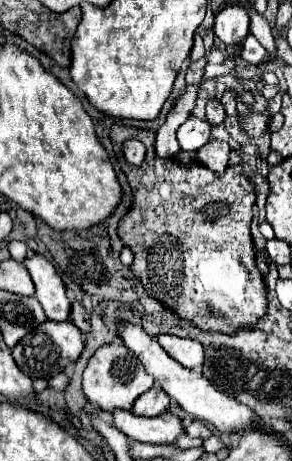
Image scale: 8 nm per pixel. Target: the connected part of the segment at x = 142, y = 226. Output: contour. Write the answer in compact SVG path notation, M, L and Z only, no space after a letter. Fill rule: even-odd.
M127 125L111 127L111 143L117 161L127 175L133 191L133 201L125 217L119 221L119 239L125 247L133 249L135 261L131 265L133 275L145 285L145 291L163 301L163 305L177 315L193 323L203 331L217 333L237 333L237 329L255 329L257 321L267 313L267 287L257 269L257 257L251 237L253 205L257 201L255 183L243 171L243 167L229 167L223 177L215 175L211 169L193 161L189 167L173 157L157 157L153 149L155 133L149 129L135 129ZM125 139L137 139L147 147L145 161L135 167L123 159L121 145Z

